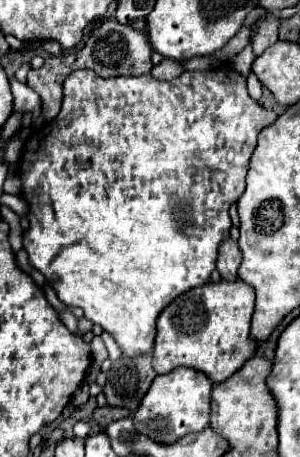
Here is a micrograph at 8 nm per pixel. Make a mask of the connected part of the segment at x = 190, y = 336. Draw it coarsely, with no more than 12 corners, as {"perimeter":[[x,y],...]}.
{"perimeter":[[255,289],[185,291],[157,319],[153,369],[223,383],[257,351]]}

